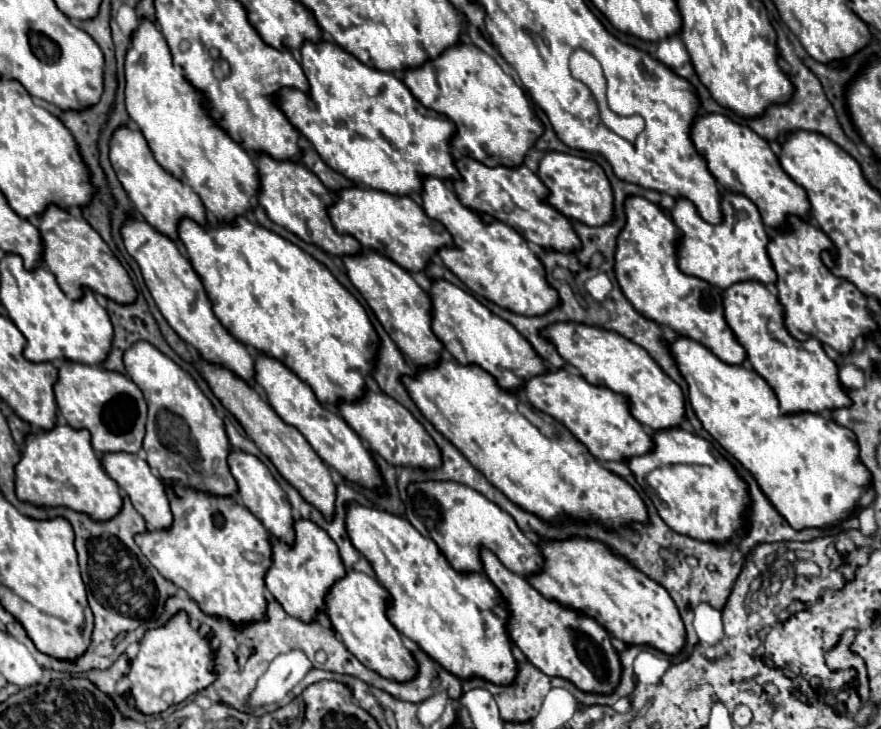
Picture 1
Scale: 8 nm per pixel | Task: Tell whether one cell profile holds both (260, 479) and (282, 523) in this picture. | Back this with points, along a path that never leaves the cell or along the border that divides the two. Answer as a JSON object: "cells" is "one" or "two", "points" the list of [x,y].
{"cells":"one","points":[[256,487],[268,506],[272,522]]}

